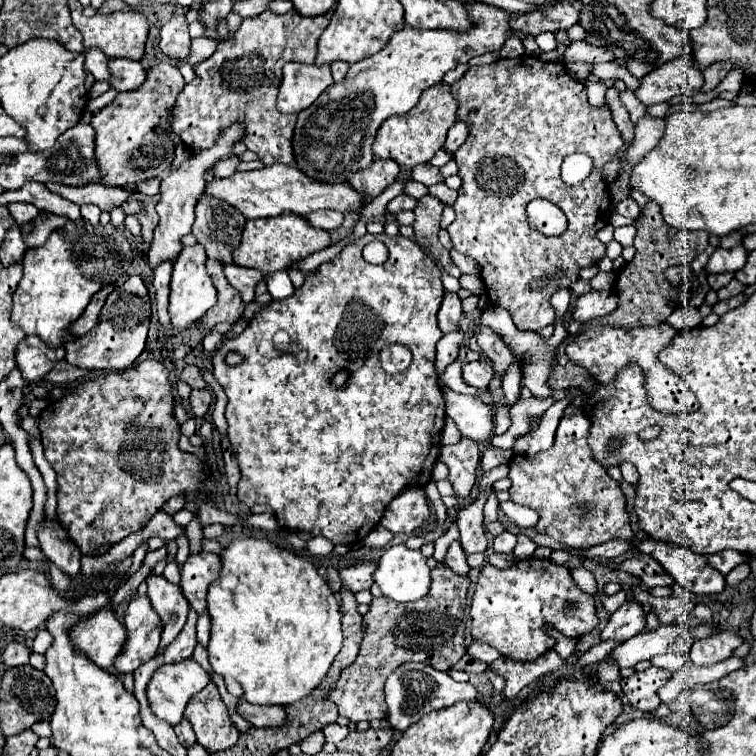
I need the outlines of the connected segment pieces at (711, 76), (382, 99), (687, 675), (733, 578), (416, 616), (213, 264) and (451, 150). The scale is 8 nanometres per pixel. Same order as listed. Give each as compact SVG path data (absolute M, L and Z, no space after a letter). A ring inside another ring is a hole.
M718 61L718 65L706 67L706 69L702 71L702 73L704 73L704 79L706 79L702 91L708 93L708 91L716 89L716 85L726 77L726 73L728 73L730 69L732 69L732 65L726 65L726 61Z
M470 1L470 5L464 5L470 17L470 29L466 33L450 33L446 29L414 29L414 27L404 27L396 31L388 45L374 53L372 57L366 57L354 65L350 65L350 71L342 83L330 85L314 105L298 113L298 123L294 129L294 155L296 155L296 165L308 175L314 177L316 181L326 181L326 183L338 183L338 181L348 181L348 177L364 167L368 167L374 161L372 155L372 141L382 125L384 119L390 115L402 115L410 111L418 99L420 93L436 83L442 81L444 73L454 69L460 63L468 63L476 55L484 53L494 53L500 51L504 41L510 37L510 25L508 21L512 19L512 13L506 13L502 9L494 9L492 5L478 5L478 1Z
M728 657L726 661L720 661L716 665L708 665L708 667L686 665L684 671L676 671L672 675L672 679L658 691L658 697L662 699L662 703L670 705L676 701L676 697L682 691L690 691L696 685L706 685L706 683L718 681L720 677L724 677L740 667L744 667L744 659L738 659L738 657Z
M742 563L740 567L734 567L734 569L732 569L732 571L726 575L726 585L730 585L730 587L738 585L740 581L744 581L744 579L748 577L748 573L750 573L748 563Z
M438 563L432 573L432 583L430 583L430 593L426 593L426 597L412 601L412 603L394 603L388 597L380 597L374 599L370 605L370 611L364 615L364 639L360 645L360 653L354 659L354 663L350 663L338 677L336 687L332 691L328 691L324 697L328 701L332 701L338 707L338 713L348 717L352 723L358 721L374 721L374 719L382 719L388 713L386 701L378 699L378 681L386 679L400 663L406 661L420 661L420 663L428 663L438 671L448 671L464 653L466 653L466 645L464 645L464 625L466 625L466 617L464 617L464 603L466 603L466 591L470 585L468 577L460 577L456 575L448 565Z
M206 259L206 267L208 273L214 281L214 289L218 295L218 303L200 319L198 329L210 331L216 323L220 321L230 321L236 323L240 319L240 311L242 311L242 301L240 295L232 289L232 285L226 281L224 271L222 271L222 263L214 261L214 259Z
M458 121L450 131L448 131L448 137L446 137L446 143L444 143L444 149L446 153L452 157L456 153L456 149L466 141L466 135L468 135L468 125Z

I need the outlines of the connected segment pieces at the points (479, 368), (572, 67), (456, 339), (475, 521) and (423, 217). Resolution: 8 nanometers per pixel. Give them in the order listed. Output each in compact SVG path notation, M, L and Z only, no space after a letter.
M472 361L464 365L464 381L480 391L484 391L492 379L494 371L488 361Z
M566 63L566 71L570 71L578 81L588 81L592 75L592 63Z
M460 329L444 335L438 345L436 345L436 359L434 359L434 369L436 369L436 375L438 375L438 385L442 387L440 383L440 377L444 373L444 369L458 357L458 347L464 339L464 333Z
M490 489L484 491L480 495L480 499L472 501L468 507L464 507L460 513L458 513L458 529L460 529L460 545L464 549L466 555L472 555L472 553L484 553L486 547L488 547L488 539L484 535L484 525L482 525L482 509L484 509L484 503L486 503L486 497L488 497Z
M424 195L422 199L418 199L418 205L414 209L416 213L416 221L414 221L414 241L432 255L434 261L438 261L442 265L442 269L454 277L460 277L460 269L454 265L454 261L450 259L448 249L444 249L438 241L438 229L440 229L440 217L442 217L442 201L438 201L432 195Z

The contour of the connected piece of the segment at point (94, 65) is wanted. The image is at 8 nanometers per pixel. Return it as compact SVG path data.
M84 49L86 55L86 69L90 69L90 73L96 77L96 81L106 81L108 75L108 57L100 51L100 49Z

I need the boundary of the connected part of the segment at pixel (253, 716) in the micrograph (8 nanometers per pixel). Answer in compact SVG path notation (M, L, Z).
M238 701L236 713L254 727L274 727L286 721L286 713L278 705L250 705L248 701Z

